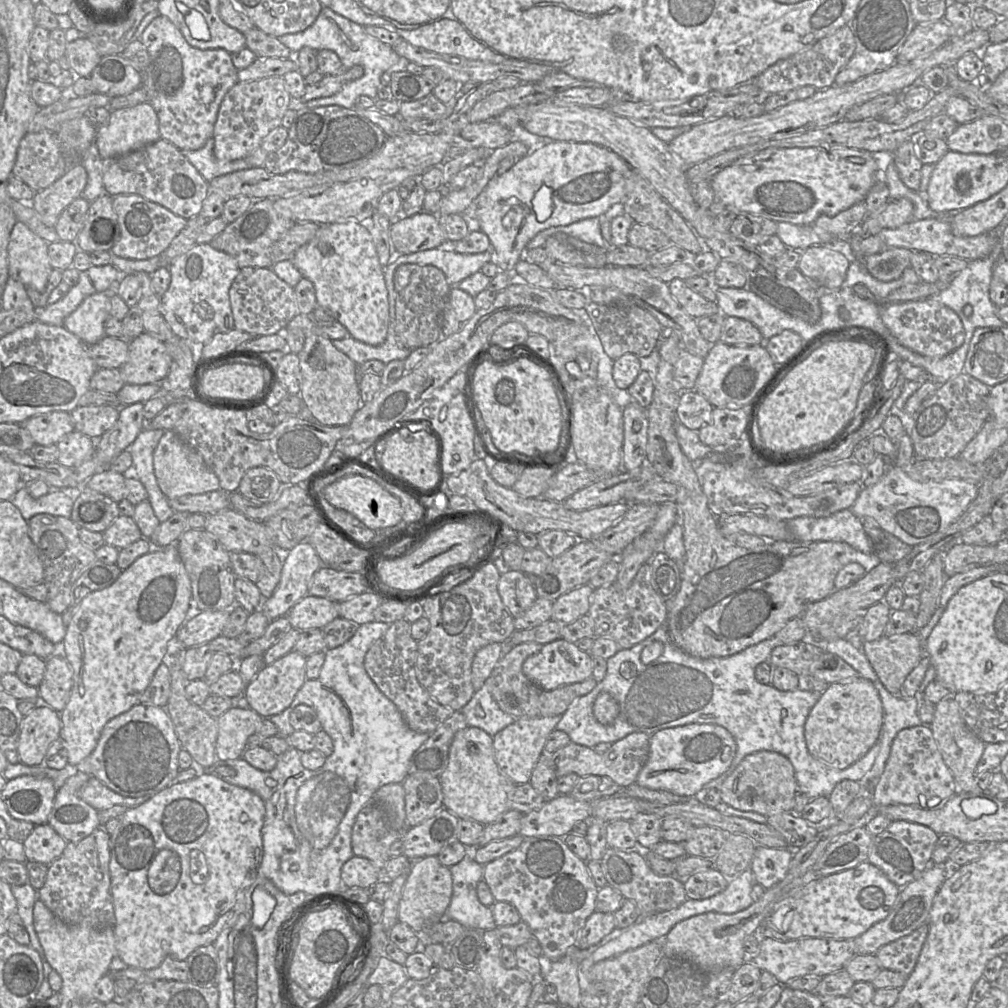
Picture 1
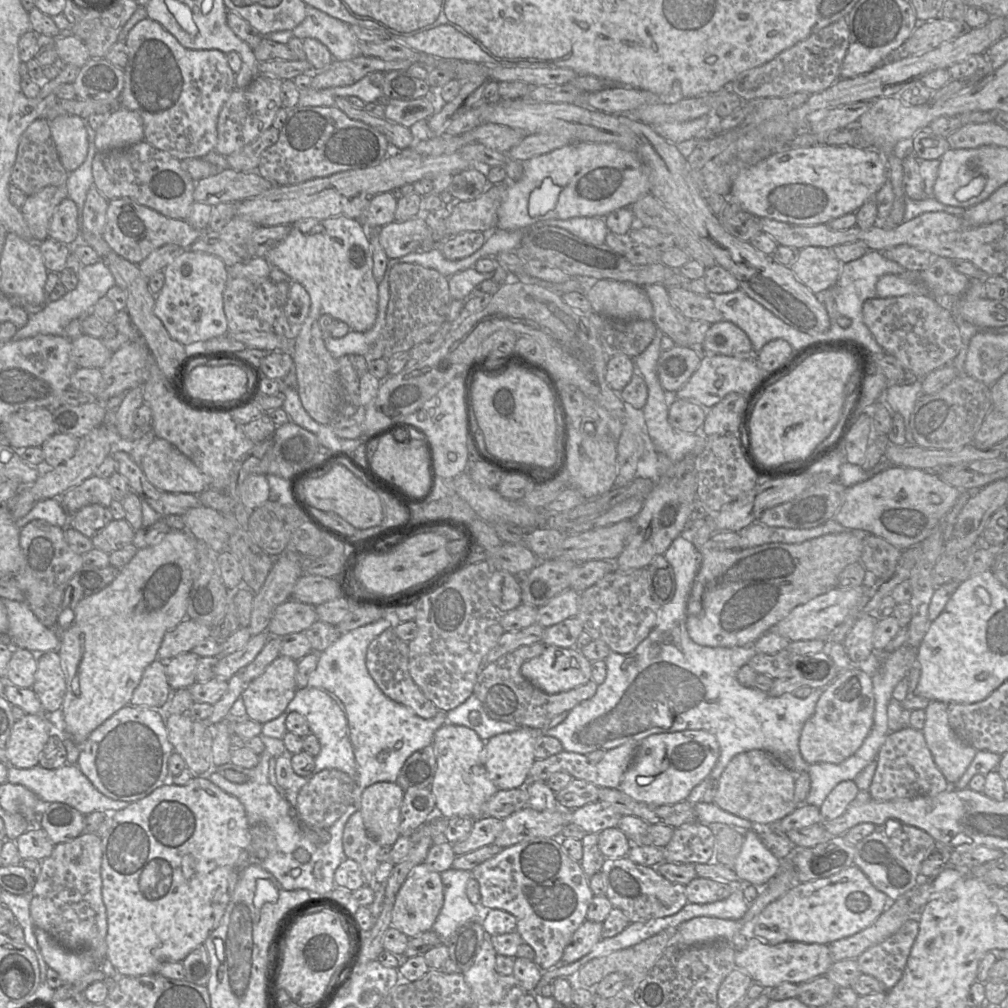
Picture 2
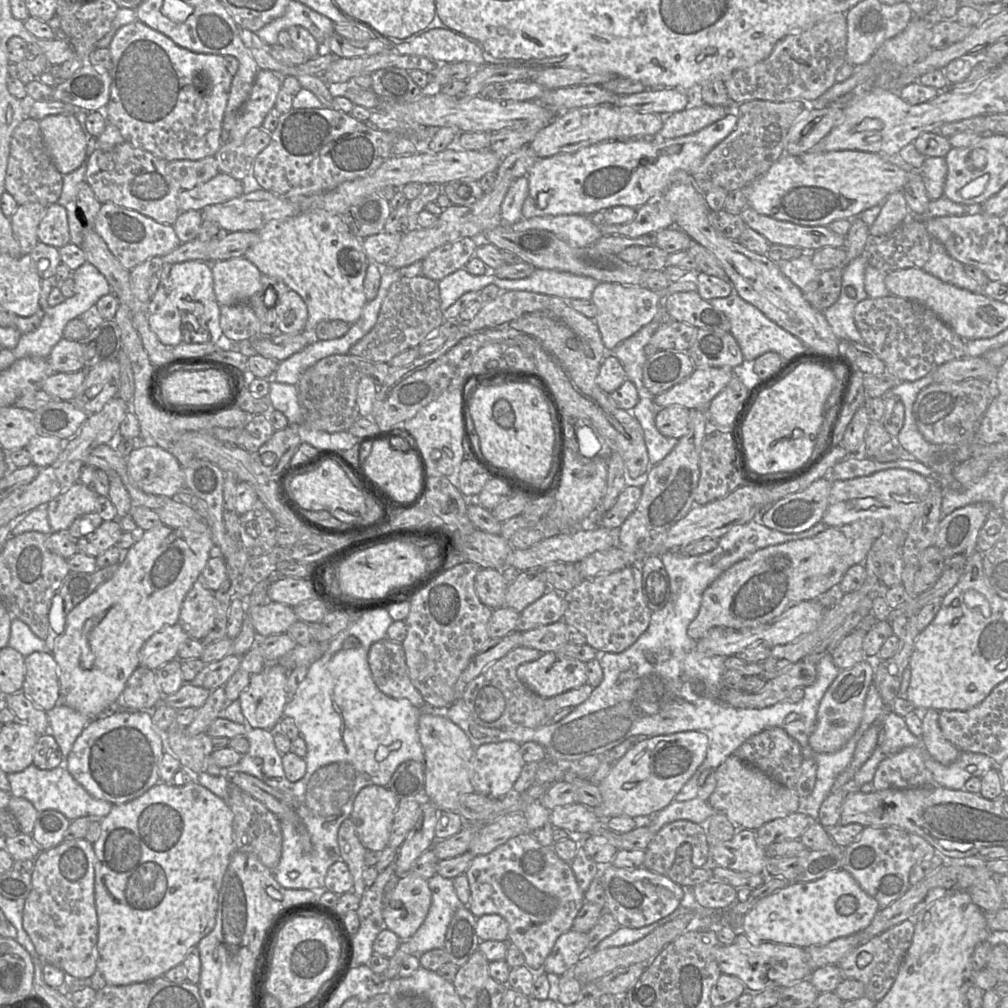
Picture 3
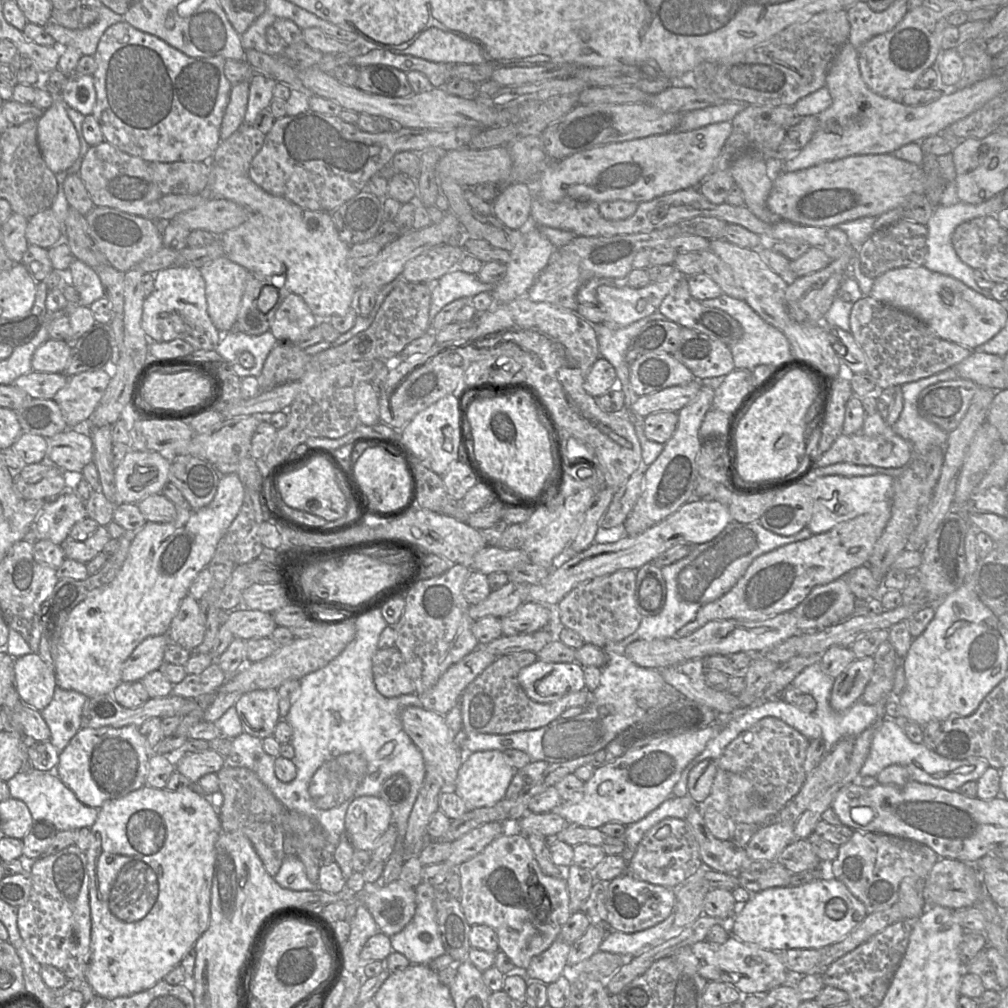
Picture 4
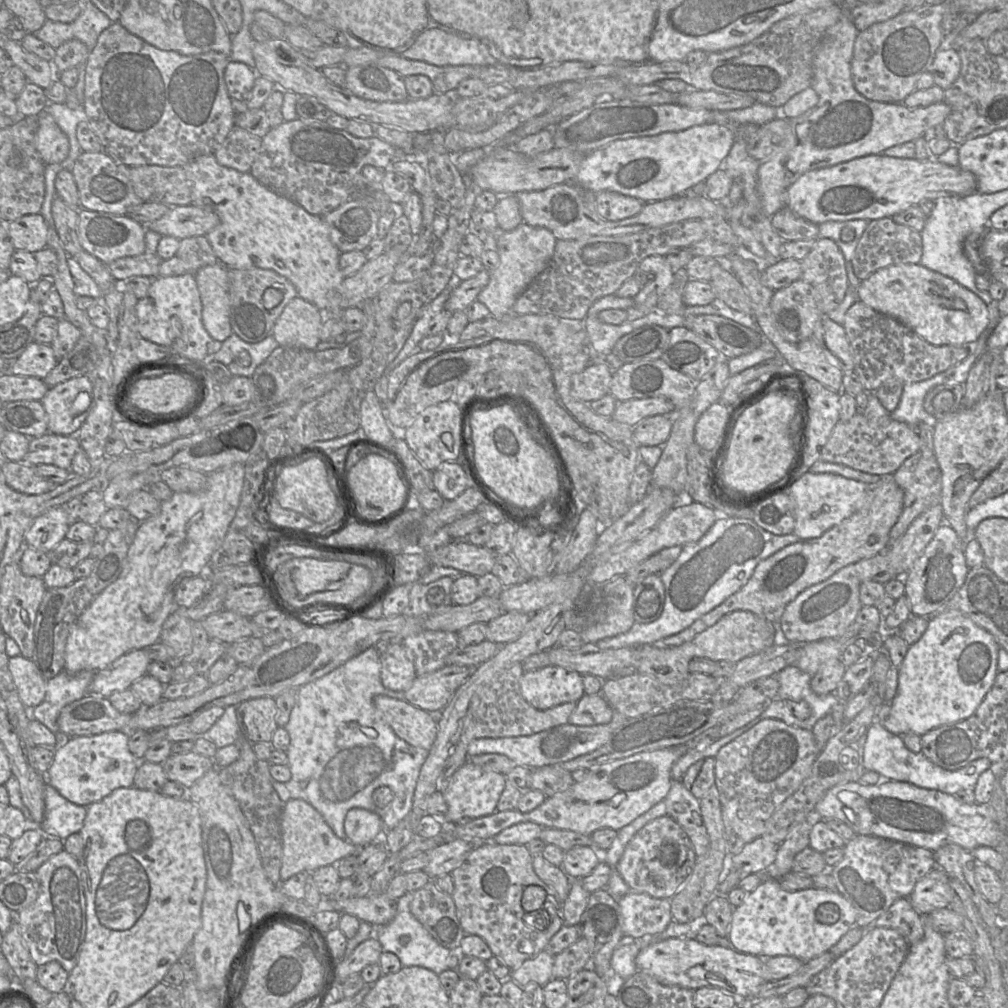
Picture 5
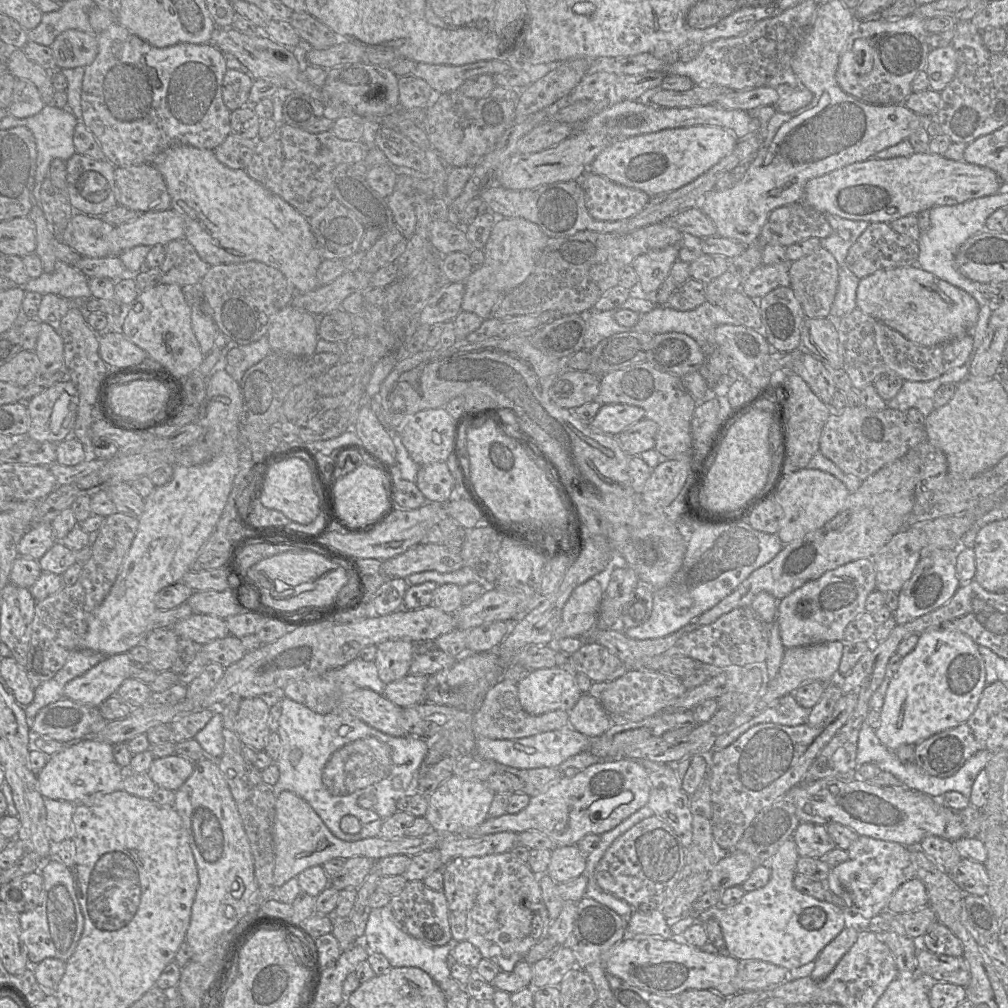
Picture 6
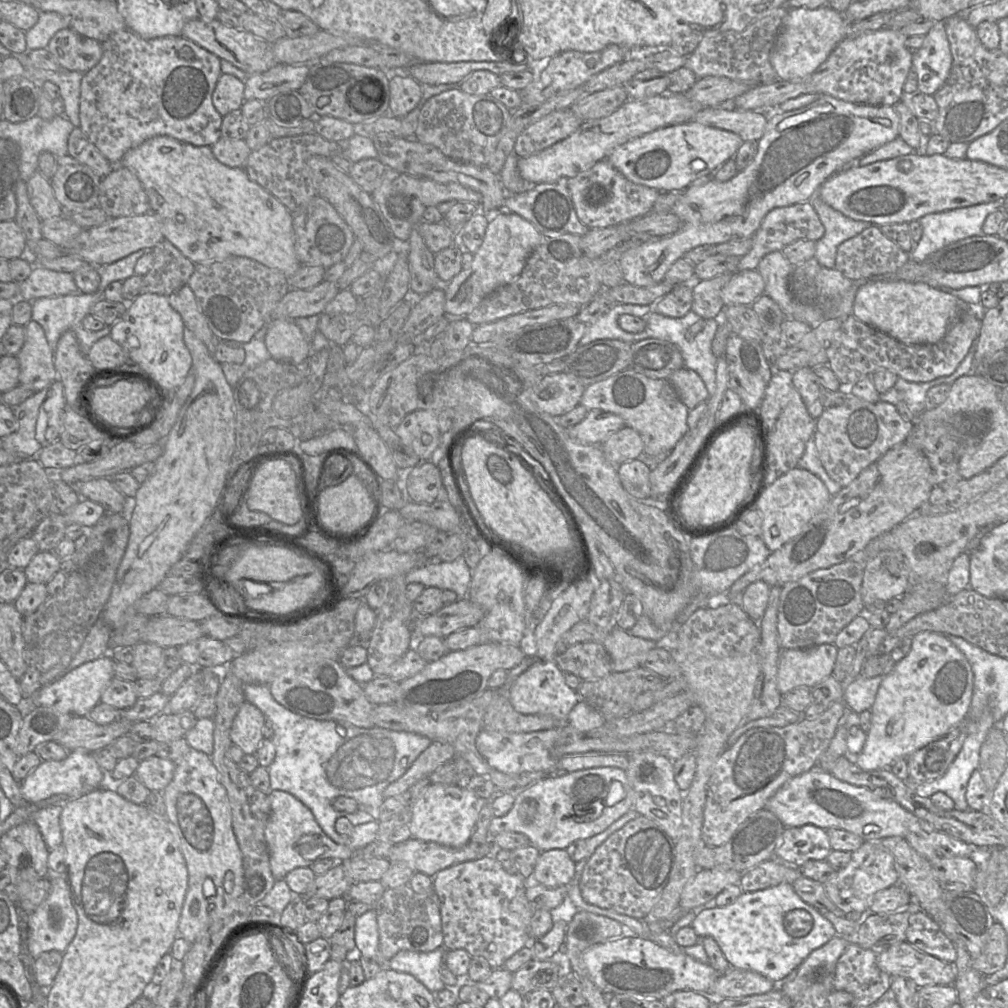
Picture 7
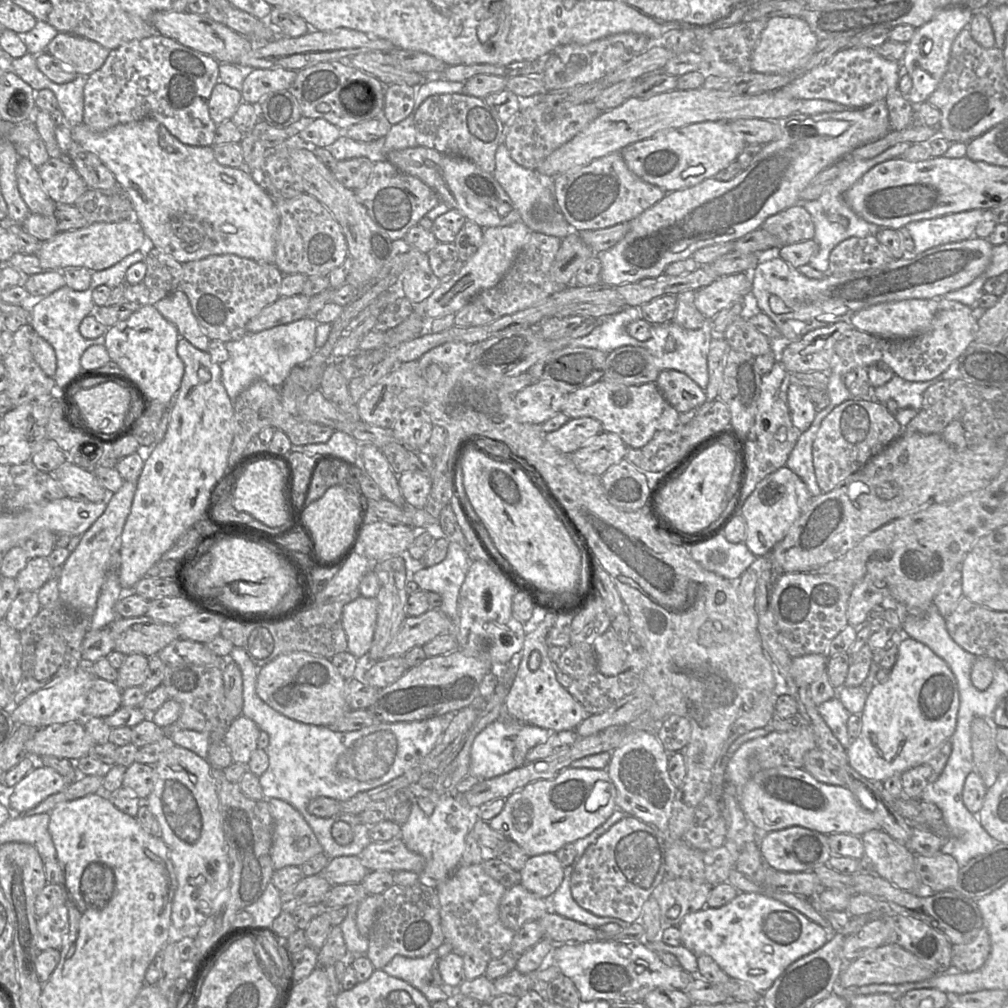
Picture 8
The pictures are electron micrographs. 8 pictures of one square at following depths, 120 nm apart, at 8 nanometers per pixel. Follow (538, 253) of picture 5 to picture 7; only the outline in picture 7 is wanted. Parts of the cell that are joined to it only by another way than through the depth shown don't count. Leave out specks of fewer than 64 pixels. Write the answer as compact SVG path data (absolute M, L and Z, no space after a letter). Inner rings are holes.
M500 210L493 217L486 217L489 223L485 237L473 256L471 267L456 275L445 289L446 315L467 316L487 295L517 279L527 259L540 244L542 234L520 215Z

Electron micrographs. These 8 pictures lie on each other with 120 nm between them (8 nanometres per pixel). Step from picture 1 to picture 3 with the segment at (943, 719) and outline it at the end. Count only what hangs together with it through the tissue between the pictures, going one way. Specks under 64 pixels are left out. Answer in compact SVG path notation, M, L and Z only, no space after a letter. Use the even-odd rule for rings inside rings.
M935 709L921 711L921 739L929 755L943 765L949 765L957 760L961 751L948 741L939 726L939 713Z

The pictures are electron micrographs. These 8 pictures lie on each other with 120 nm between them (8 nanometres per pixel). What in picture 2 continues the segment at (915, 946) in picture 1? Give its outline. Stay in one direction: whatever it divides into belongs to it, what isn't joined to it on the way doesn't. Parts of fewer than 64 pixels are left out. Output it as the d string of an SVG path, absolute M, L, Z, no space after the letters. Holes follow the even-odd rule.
M912 918L896 933L868 948L856 959L861 973L875 977L890 990L903 975L918 931L918 918Z

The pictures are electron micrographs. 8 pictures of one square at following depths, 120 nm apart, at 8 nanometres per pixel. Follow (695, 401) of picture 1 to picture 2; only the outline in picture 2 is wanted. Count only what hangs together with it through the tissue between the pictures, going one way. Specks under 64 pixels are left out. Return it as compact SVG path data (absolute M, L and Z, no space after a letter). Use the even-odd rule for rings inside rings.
M676 399L669 407L670 424L683 432L701 432L705 418L706 412L702 406L690 400Z

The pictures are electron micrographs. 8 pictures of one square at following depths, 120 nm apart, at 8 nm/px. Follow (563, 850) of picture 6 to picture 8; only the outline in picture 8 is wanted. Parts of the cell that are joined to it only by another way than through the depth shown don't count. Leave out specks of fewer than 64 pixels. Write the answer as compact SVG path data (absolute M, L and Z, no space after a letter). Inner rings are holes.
M555 853L529 857L519 871L520 884L529 892L550 899L564 878L564 867Z

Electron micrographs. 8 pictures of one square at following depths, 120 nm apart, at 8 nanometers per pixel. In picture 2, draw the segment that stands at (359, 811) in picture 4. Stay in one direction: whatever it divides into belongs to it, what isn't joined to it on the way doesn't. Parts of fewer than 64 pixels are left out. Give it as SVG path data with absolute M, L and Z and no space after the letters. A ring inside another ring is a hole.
M377 782L361 796L360 812L369 835L381 846L392 847L400 837L404 791L391 782Z

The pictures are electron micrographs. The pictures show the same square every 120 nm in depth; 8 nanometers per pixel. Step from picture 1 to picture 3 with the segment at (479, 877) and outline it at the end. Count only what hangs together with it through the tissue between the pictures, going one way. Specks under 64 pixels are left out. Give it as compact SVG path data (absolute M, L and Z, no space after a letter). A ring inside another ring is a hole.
M435 874L427 882L431 890L430 909L422 925L408 939L417 944L416 956L444 948L448 925L455 912L464 906L456 894L452 879Z

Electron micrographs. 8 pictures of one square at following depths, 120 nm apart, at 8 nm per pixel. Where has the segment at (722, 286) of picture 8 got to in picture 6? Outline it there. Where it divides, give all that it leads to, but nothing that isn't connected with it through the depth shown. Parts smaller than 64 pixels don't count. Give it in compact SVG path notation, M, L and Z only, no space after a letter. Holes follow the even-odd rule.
M761 265L745 279L740 290L758 301L777 287L789 286L789 265Z

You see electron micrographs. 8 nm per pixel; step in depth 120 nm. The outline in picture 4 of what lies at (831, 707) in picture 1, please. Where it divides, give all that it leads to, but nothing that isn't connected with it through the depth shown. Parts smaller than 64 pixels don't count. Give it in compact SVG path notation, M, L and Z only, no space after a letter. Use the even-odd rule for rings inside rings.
M873 657L856 659L835 678L831 690L830 705L838 712L845 711L862 696L876 667Z

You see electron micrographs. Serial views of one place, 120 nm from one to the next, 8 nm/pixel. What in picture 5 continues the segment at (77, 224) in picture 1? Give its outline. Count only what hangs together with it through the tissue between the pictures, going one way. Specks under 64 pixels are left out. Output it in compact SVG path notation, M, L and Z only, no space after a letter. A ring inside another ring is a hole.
M41 214L23 216L8 224L8 233L15 250L38 252L48 245L49 227Z

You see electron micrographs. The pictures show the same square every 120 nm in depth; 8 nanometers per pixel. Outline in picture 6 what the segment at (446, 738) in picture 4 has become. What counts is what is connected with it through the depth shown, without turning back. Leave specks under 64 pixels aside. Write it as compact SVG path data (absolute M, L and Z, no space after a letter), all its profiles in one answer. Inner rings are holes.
M343 667L293 681L283 689L282 695L306 706L317 714L352 715L385 734L395 737L409 735L401 726L403 708L375 691L357 687L343 672Z

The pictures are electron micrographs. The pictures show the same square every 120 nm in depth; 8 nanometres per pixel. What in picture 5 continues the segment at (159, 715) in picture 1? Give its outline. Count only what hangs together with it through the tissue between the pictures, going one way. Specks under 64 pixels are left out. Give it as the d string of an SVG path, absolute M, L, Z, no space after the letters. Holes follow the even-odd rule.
M123 731L60 740L45 774L45 784L55 788L68 801L84 807L100 801L116 789L133 787L139 760L130 753L128 740L129 735Z

